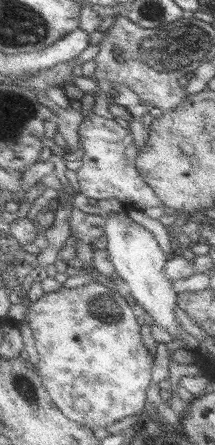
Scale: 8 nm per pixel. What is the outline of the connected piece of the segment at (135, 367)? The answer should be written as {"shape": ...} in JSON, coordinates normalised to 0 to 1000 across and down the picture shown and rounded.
{"shape":[[[474,634],[409,643],[298,643],[274,654],[214,658],[140,692],[144,737],[186,796],[181,838],[247,901],[330,942],[465,962],[540,953],[595,935],[674,930],[688,881],[716,865],[726,802],[688,787],[660,728],[623,685],[595,681],[586,656],[502,647]]]}

